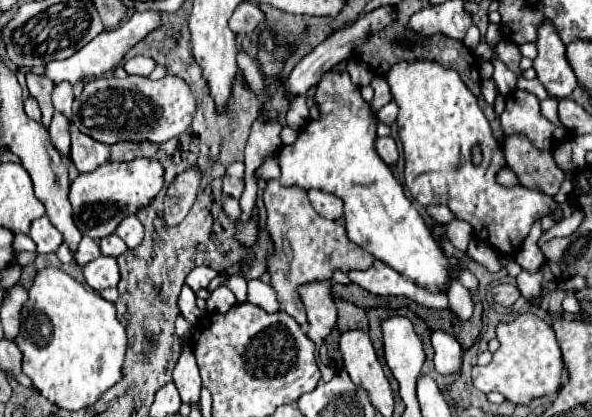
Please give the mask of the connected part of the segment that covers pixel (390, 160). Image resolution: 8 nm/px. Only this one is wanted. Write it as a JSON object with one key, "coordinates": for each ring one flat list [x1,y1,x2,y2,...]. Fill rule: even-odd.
{"coordinates":[[377,137,375,139,375,151,387,165,395,165,397,163,399,153,397,153,397,145,395,145,393,137]]}

